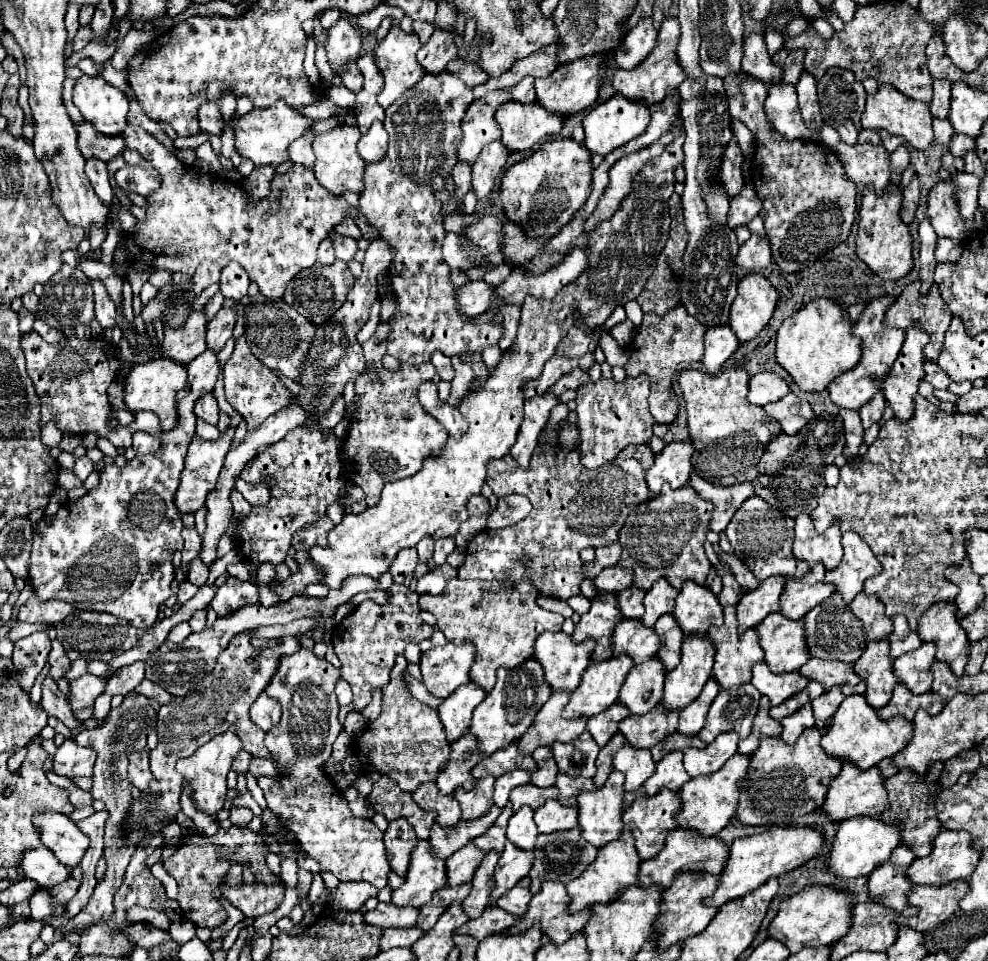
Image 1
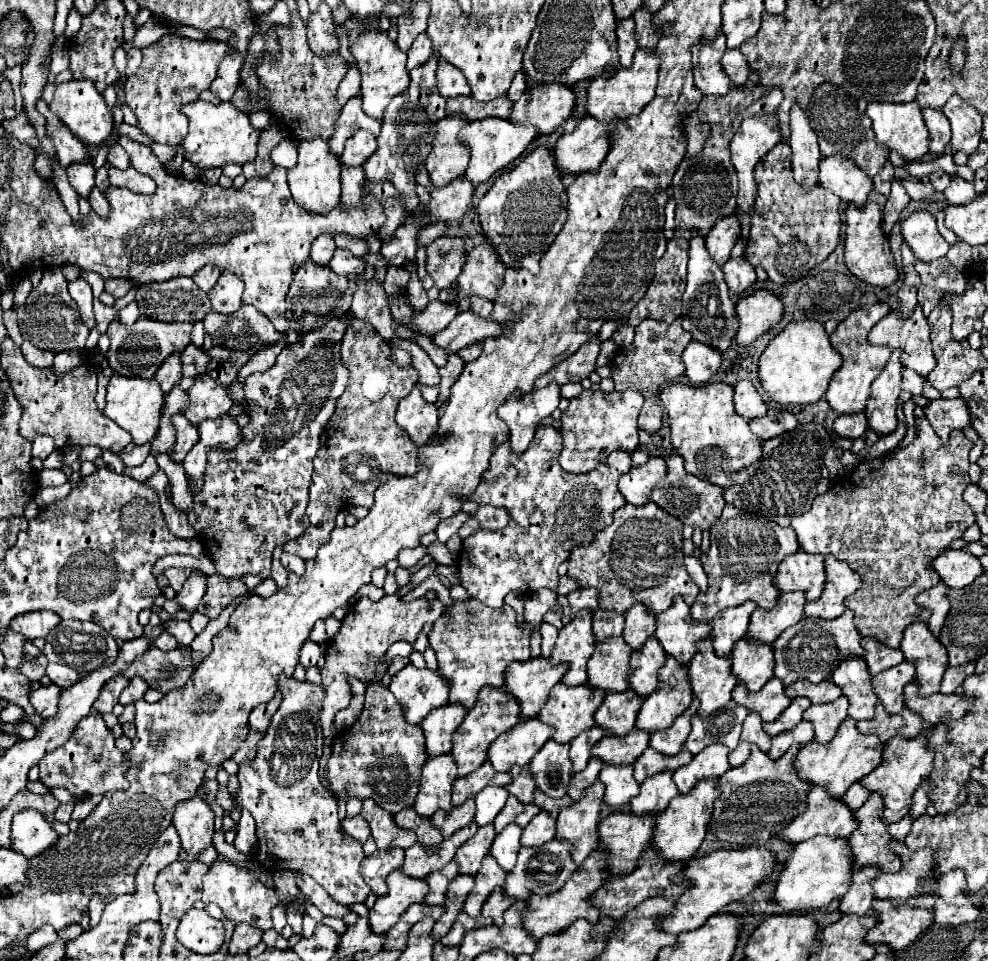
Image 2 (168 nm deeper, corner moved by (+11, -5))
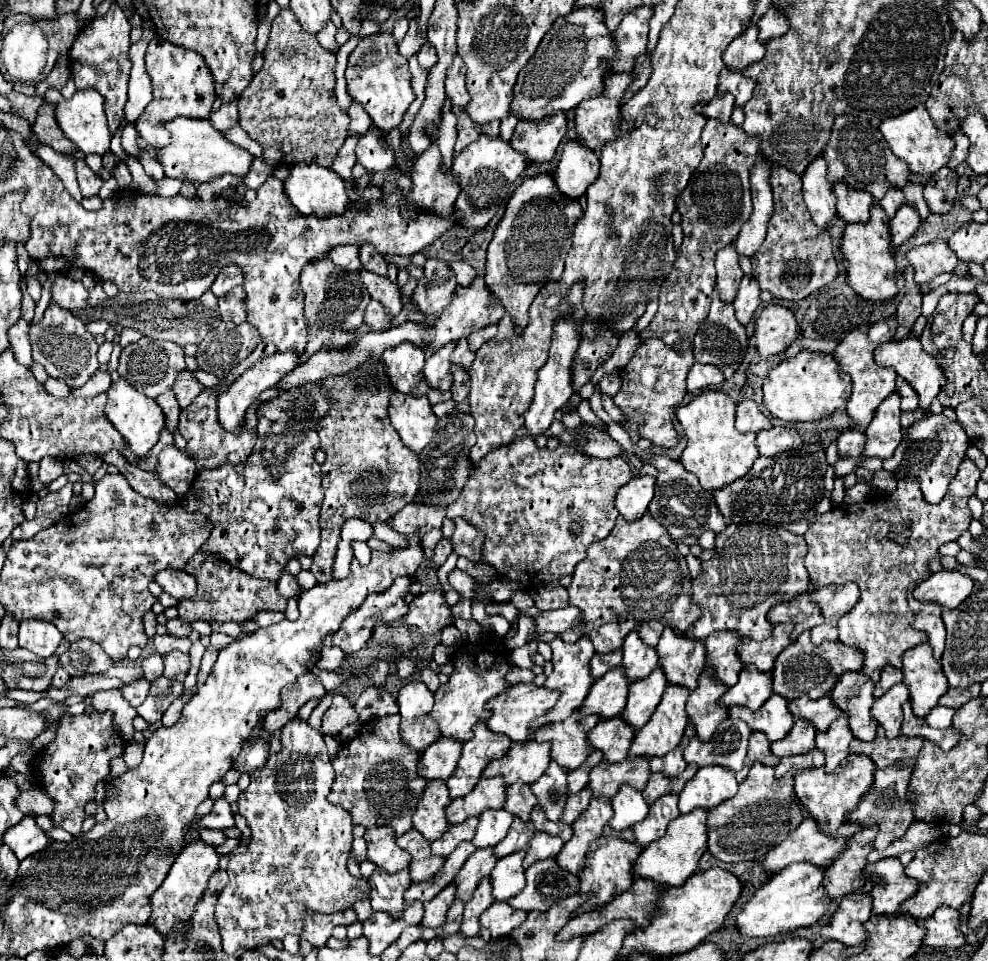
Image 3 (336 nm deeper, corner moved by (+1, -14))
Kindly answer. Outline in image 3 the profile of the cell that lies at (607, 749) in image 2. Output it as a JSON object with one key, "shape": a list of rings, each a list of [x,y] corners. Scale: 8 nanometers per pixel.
{"shape":[[[626,758],[620,764],[606,764],[602,762],[590,772],[590,784],[594,798],[614,798],[622,784],[630,784],[640,792],[646,788],[650,778],[648,758]]]}

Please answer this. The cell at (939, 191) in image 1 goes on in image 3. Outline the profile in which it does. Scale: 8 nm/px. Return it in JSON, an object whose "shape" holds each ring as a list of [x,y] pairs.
{"shape":[[[936,240],[924,246],[918,246],[906,254],[908,264],[914,268],[914,282],[918,286],[926,284],[942,272],[952,272],[958,264],[954,252],[944,240]]]}

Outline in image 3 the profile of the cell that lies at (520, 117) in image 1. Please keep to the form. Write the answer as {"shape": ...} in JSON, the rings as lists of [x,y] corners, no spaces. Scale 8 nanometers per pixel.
{"shape":[[[482,134],[474,144],[466,146],[460,154],[456,154],[452,164],[452,176],[460,184],[460,194],[454,202],[452,214],[458,216],[458,224],[474,234],[482,232],[498,212],[500,204],[508,198],[508,186],[524,172],[526,164],[526,158],[520,152],[514,152],[514,148],[500,136],[490,138]]]}

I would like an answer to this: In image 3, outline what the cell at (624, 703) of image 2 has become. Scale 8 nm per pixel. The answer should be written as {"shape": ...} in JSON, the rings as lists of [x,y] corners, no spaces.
{"shape":[[[620,718],[600,720],[590,732],[588,742],[592,750],[600,750],[606,762],[622,762],[628,756],[634,730]]]}

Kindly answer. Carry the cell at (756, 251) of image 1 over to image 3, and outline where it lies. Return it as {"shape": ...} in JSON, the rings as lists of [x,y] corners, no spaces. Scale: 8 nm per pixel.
{"shape":[[[744,276],[740,290],[738,290],[738,296],[734,300],[734,310],[736,310],[738,322],[742,322],[742,326],[746,326],[752,320],[758,306],[760,306],[758,282],[752,276]]]}

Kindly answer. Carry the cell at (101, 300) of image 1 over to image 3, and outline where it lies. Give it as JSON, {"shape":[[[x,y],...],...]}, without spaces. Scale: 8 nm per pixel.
{"shape":[[[56,274],[50,292],[52,292],[52,302],[70,310],[78,318],[84,318],[84,312],[88,310],[88,290],[82,286],[82,282],[74,282],[72,278]]]}

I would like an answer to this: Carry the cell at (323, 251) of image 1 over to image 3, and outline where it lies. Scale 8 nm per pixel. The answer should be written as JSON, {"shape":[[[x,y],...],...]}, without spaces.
{"shape":[[[350,244],[350,246],[336,246],[328,254],[336,266],[340,266],[344,270],[360,270],[362,264],[360,264],[358,250],[360,250],[358,244]]]}

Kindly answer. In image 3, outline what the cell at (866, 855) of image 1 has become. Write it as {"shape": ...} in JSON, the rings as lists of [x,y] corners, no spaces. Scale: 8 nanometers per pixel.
{"shape":[[[802,862],[800,864],[790,864],[786,870],[774,874],[764,886],[760,886],[754,892],[754,896],[744,904],[742,912],[736,916],[734,926],[746,938],[776,938],[776,936],[780,936],[784,932],[794,932],[798,928],[816,924],[816,920],[820,916],[824,916],[832,908],[830,898],[822,890],[822,880],[824,880],[824,868],[816,868],[814,864],[802,864]]]}

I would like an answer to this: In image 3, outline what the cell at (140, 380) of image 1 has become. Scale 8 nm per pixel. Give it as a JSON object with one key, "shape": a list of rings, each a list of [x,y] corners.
{"shape":[[[118,380],[114,382],[108,392],[106,392],[108,400],[106,400],[106,418],[112,422],[112,426],[122,434],[122,438],[128,442],[128,448],[138,456],[146,456],[150,452],[150,448],[158,442],[160,430],[164,428],[164,414],[158,408],[158,404],[150,398],[146,398],[144,394],[136,392],[130,384],[126,384],[126,380]]]}

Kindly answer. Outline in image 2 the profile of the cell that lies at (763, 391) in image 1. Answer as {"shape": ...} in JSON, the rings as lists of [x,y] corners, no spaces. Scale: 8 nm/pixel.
{"shape":[[[738,381],[734,385],[734,405],[736,413],[742,415],[746,421],[762,417],[768,411],[766,401],[760,397],[758,389],[750,381]]]}

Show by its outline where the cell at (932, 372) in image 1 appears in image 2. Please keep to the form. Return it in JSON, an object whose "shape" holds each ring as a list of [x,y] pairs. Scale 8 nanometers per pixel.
{"shape":[[[904,369],[902,371],[902,389],[904,391],[910,391],[912,395],[920,395],[922,389],[924,389],[924,383],[926,383],[926,377],[920,377],[916,375],[916,371],[912,369]]]}

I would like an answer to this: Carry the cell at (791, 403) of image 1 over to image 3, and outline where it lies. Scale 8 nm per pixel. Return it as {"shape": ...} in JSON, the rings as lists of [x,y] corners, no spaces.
{"shape":[[[774,426],[770,430],[758,432],[758,448],[760,456],[776,456],[788,450],[796,450],[802,444],[802,438],[796,430]]]}

